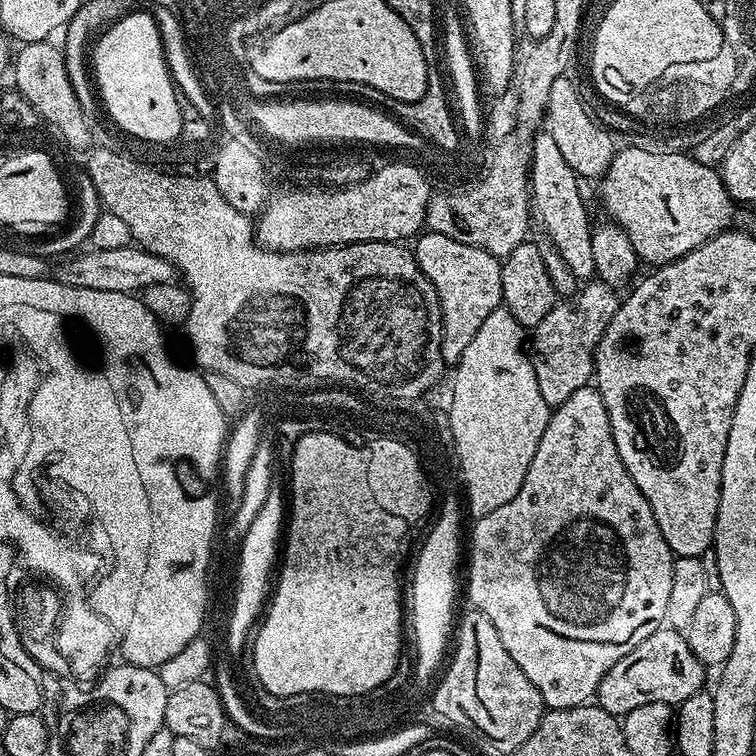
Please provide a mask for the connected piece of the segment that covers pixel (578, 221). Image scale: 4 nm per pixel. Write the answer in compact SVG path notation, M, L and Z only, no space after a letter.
M546 130L537 132L532 141L532 162L530 165L530 202L534 215L542 218L547 233L554 240L563 261L574 276L591 277L596 271L594 266L594 246L592 245L593 225L588 224L588 208L580 193L581 181L575 170L562 158L557 143Z

